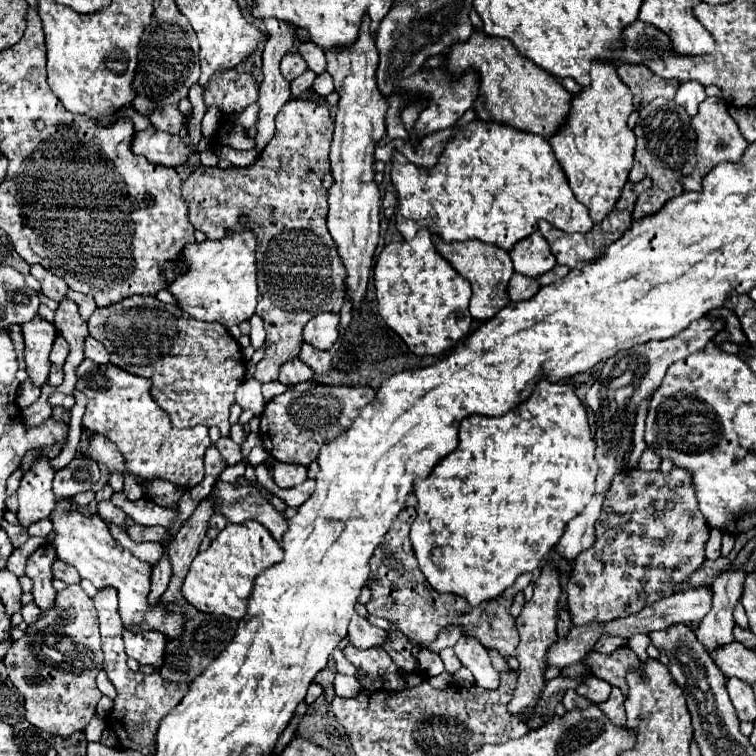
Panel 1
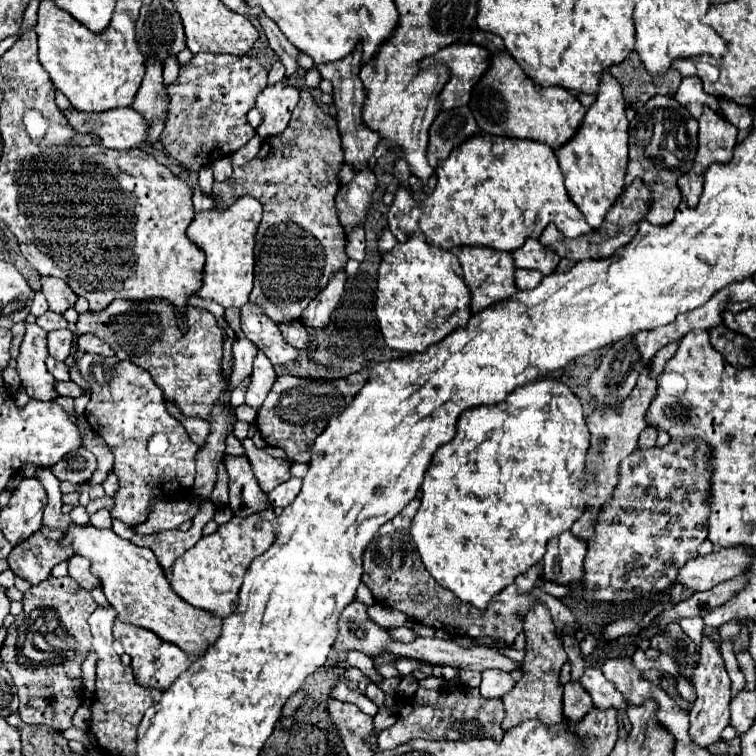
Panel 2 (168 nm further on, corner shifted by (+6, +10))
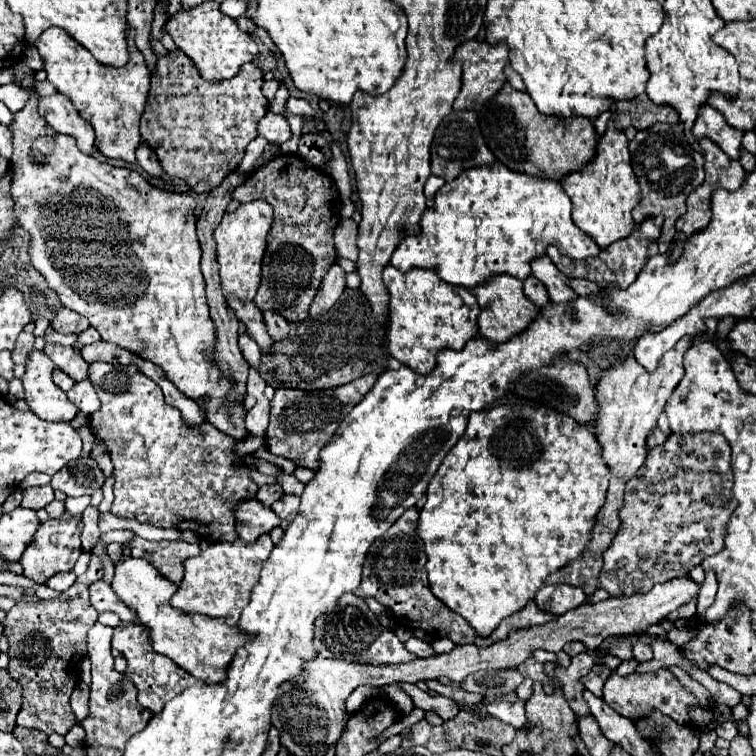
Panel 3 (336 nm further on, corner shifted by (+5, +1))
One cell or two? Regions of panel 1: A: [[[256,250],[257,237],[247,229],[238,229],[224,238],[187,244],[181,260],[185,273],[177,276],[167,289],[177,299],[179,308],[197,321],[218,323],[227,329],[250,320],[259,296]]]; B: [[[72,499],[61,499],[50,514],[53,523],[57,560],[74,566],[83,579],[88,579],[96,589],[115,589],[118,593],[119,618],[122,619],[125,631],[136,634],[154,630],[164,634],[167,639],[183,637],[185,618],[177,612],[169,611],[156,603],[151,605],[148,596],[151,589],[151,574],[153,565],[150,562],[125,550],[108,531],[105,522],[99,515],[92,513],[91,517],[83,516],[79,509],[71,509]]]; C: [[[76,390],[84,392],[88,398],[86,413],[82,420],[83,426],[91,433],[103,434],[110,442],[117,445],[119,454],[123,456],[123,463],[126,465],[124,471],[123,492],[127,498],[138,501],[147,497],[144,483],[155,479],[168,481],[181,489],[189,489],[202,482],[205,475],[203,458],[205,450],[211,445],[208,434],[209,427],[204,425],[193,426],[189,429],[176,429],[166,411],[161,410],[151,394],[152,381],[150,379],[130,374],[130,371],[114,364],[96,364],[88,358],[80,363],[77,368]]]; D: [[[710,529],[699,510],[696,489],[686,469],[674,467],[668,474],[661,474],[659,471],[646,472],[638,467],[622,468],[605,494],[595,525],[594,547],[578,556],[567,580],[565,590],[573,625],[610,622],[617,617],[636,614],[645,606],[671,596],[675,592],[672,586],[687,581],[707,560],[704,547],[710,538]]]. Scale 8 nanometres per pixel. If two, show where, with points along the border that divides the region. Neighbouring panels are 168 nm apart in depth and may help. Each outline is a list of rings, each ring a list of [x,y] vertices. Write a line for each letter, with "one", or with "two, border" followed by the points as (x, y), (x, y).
A: one
B: one
C: one
D: one

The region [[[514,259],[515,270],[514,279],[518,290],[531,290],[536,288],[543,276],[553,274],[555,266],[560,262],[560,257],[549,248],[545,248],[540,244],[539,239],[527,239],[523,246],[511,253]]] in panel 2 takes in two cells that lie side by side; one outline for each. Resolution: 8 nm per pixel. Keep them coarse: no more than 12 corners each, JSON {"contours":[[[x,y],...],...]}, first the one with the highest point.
{"contours":[[[527,239],[511,253],[517,268],[553,274],[560,257]],[[536,269],[515,270],[518,290],[536,288],[543,274]]]}

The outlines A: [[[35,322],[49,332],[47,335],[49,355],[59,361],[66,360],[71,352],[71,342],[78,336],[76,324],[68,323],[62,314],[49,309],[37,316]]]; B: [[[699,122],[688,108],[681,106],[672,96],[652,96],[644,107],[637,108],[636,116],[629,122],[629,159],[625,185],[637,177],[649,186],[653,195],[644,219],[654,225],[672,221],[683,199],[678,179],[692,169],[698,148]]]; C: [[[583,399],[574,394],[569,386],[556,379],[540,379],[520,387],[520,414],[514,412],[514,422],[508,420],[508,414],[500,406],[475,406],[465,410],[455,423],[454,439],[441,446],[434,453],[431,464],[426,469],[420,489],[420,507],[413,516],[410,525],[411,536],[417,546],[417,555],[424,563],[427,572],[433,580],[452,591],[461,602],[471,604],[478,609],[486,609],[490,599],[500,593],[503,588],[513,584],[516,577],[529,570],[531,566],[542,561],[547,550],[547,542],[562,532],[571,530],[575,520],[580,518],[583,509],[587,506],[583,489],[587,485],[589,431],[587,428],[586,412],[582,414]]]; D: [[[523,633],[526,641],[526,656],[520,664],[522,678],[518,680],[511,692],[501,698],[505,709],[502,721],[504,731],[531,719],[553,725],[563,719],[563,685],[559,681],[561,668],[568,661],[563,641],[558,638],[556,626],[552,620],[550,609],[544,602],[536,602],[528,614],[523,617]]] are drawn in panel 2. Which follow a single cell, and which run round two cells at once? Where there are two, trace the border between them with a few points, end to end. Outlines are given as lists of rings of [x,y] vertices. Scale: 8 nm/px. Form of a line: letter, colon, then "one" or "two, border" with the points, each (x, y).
A: two, border (49, 332), (58, 327), (65, 326), (74, 338)
B: one
C: one
D: one

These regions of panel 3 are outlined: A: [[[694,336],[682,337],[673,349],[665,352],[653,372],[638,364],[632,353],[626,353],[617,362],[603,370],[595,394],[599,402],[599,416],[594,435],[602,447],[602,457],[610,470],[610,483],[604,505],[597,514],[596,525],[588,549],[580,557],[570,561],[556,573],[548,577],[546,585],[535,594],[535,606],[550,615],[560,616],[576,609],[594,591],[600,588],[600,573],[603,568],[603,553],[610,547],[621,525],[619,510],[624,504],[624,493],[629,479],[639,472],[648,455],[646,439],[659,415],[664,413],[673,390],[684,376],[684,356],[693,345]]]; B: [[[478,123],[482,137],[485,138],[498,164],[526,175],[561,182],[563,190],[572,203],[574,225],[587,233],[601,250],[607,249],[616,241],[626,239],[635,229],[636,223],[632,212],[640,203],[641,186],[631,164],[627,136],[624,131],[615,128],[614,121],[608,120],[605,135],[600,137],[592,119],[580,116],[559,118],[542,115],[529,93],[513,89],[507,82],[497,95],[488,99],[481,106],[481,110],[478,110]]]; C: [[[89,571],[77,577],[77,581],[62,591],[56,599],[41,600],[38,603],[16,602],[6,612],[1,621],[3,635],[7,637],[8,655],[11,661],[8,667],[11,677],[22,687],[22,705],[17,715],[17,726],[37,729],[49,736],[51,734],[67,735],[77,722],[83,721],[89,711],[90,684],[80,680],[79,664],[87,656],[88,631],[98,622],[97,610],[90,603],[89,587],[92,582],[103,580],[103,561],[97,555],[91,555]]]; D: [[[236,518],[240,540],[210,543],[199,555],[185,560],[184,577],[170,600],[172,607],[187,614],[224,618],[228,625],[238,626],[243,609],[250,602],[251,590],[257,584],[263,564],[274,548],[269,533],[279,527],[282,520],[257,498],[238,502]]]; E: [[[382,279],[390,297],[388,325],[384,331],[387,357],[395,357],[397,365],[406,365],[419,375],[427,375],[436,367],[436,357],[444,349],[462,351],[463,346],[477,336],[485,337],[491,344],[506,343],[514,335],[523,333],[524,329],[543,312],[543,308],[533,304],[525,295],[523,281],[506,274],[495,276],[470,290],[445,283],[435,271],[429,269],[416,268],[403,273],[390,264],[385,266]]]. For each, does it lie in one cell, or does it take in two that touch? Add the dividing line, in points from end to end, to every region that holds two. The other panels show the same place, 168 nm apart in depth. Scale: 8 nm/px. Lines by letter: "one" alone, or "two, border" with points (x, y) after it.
A: two, border (546, 584), (572, 584), (578, 586), (586, 597)
B: two, border (600, 137), (597, 141), (595, 156), (582, 169), (571, 172), (559, 180)
C: two, border (80, 680), (72, 690), (69, 698), (70, 708), (77, 721)
D: two, border (268, 534), (261, 535), (252, 542), (240, 540)
E: two, border (472, 290), (471, 292), (476, 298), (479, 308), (477, 324), (480, 335)

